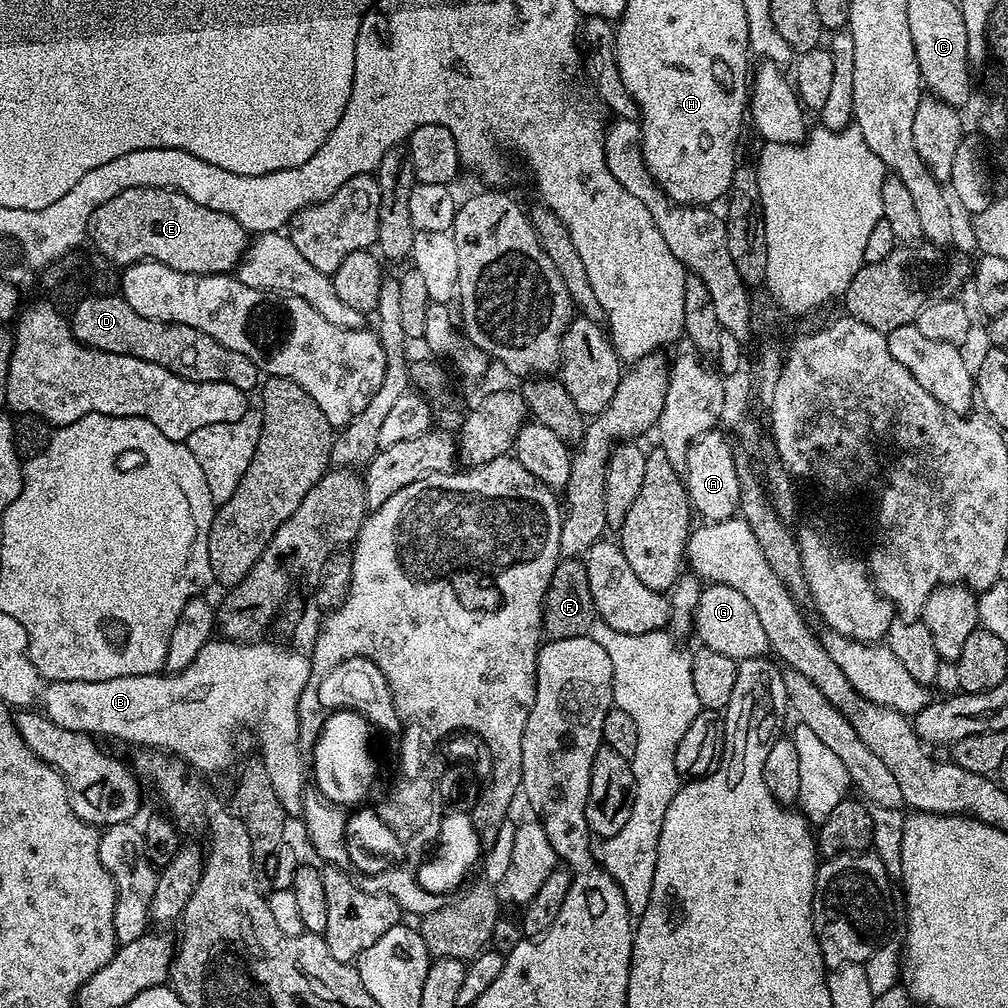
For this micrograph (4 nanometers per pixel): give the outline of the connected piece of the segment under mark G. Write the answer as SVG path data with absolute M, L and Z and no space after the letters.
M708 584L701 589L693 616L693 629L703 647L734 658L737 662L765 657L771 651L768 635L754 606L738 590L725 584Z

